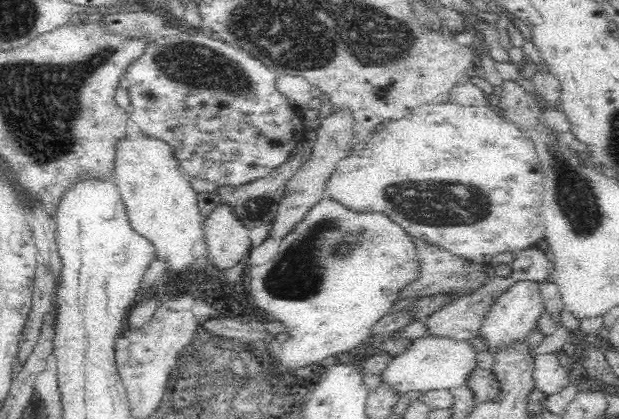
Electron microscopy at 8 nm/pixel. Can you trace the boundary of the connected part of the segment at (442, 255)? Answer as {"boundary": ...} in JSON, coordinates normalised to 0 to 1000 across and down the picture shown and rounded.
{"boundary":[[[674,580],[674,587],[680,661],[653,690],[651,711],[700,704],[735,685],[750,685],[743,695],[743,704],[748,704],[793,663],[785,656],[777,630],[750,628],[738,611],[709,592],[693,594],[680,580]]]}

